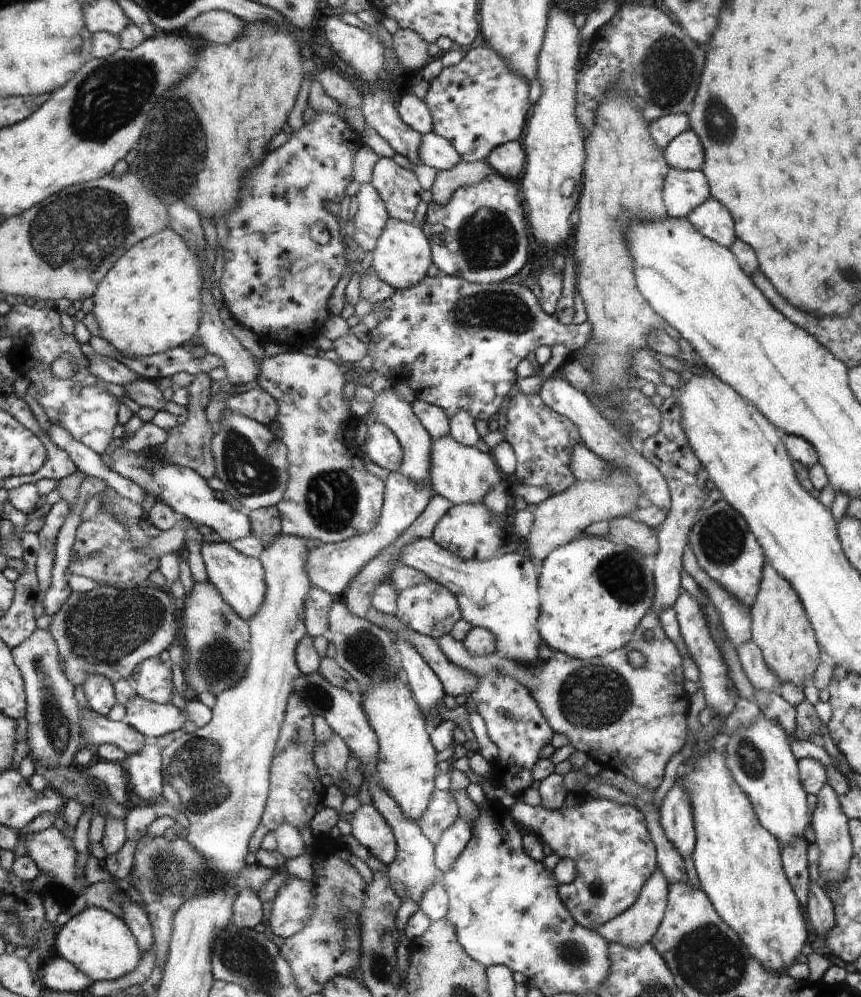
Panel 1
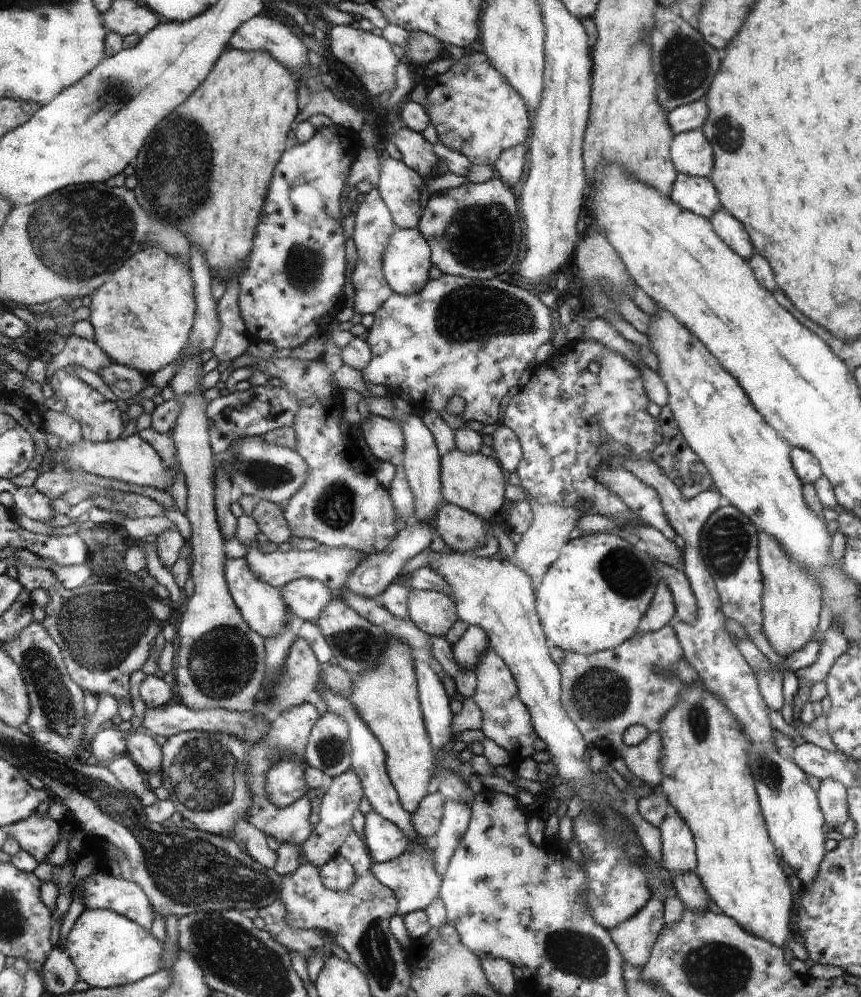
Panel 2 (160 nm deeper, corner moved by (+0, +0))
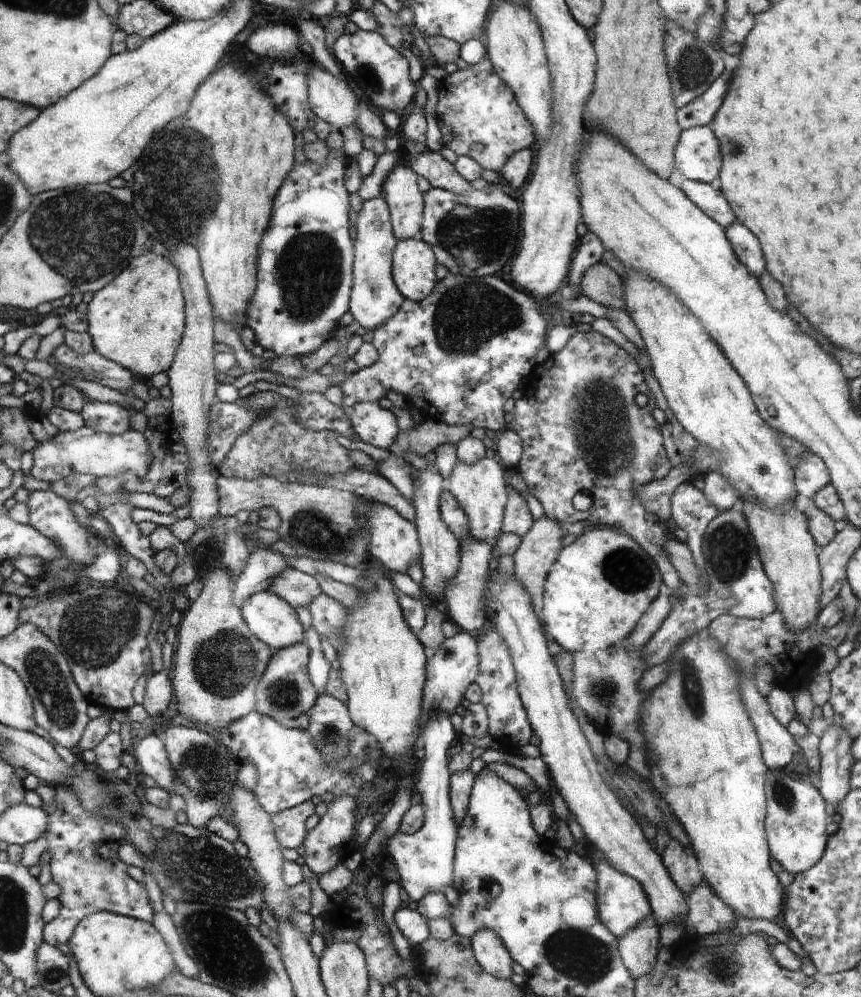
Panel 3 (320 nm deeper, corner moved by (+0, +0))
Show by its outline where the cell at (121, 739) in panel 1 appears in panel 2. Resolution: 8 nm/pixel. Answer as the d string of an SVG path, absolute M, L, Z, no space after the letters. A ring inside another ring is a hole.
M129 729L128 738L126 738L126 754L136 763L143 774L148 772L161 774L162 750L154 738L148 734Z

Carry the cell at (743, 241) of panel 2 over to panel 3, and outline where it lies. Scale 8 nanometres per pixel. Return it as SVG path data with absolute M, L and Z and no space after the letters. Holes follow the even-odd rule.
M734 222L734 225L725 228L725 235L728 236L737 258L749 268L749 272L756 276L766 272L766 262L760 250L760 240L756 240L757 236L748 227Z

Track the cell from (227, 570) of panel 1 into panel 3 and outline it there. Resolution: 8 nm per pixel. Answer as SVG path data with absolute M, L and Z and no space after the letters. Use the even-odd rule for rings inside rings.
M261 591L248 598L241 614L249 630L274 652L304 641L304 628L296 608L272 591Z

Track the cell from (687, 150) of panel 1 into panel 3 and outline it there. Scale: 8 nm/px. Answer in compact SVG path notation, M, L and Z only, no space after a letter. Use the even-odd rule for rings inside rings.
M710 125L684 130L676 149L677 177L710 184L714 189L721 186L718 174L722 156L718 140Z

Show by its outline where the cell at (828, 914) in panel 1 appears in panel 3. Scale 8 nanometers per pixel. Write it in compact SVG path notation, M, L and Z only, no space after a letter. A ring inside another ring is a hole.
M769 770L766 782L766 798L769 799L766 831L770 844L770 854L774 860L790 874L798 875L808 872L825 856L826 840L826 804L814 786L804 784L792 772Z

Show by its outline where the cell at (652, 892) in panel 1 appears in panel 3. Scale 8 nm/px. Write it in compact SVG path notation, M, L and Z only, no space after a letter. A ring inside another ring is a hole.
M653 915L647 917L641 925L630 933L620 936L620 954L622 963L628 968L634 980L646 977L657 965L660 952L660 924Z

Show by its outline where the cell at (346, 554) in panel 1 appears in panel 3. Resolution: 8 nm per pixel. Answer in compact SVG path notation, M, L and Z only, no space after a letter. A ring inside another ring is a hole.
M269 548L250 554L246 570L242 570L240 577L236 579L235 599L238 607L241 608L254 594L268 591L272 585L272 578L276 578L288 566L284 555Z

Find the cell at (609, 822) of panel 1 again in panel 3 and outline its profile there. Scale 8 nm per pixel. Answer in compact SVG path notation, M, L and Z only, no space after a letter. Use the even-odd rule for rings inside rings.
M590 843L590 856L594 864L594 870L598 876L597 887L597 906L600 912L602 923L608 928L616 938L630 933L636 926L641 925L647 917L653 913L649 898L645 894L644 888L637 879L631 878L629 875L622 874L612 863L606 859L606 854L602 854L602 850Z

